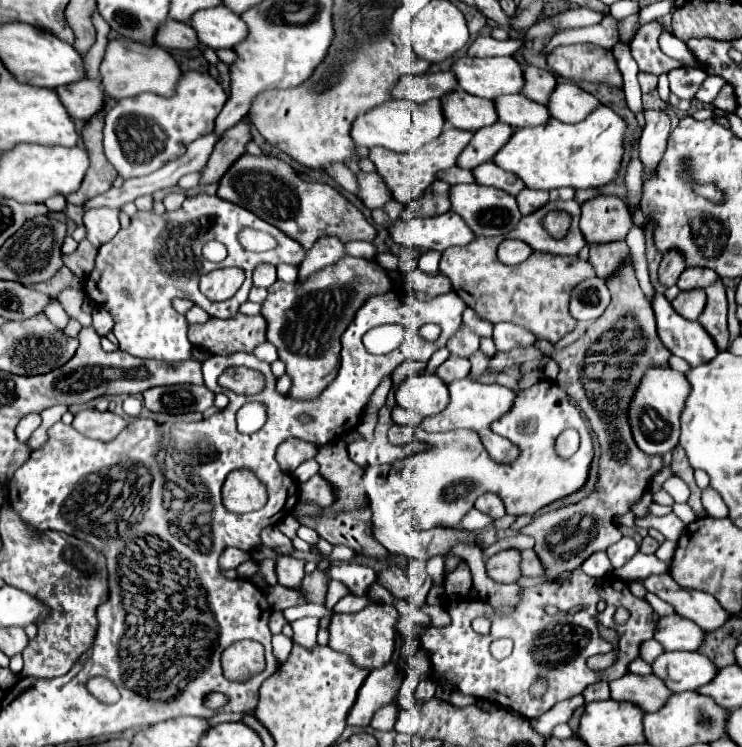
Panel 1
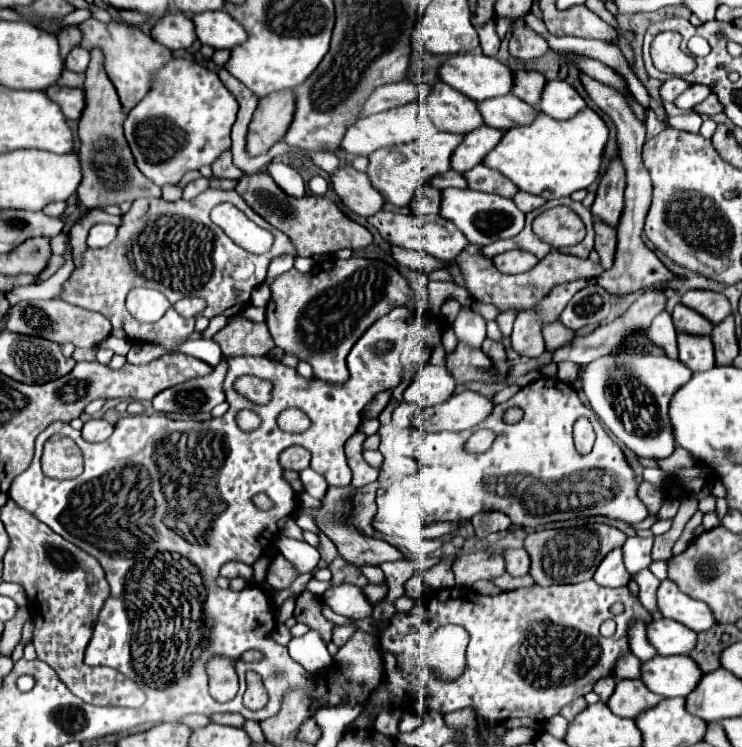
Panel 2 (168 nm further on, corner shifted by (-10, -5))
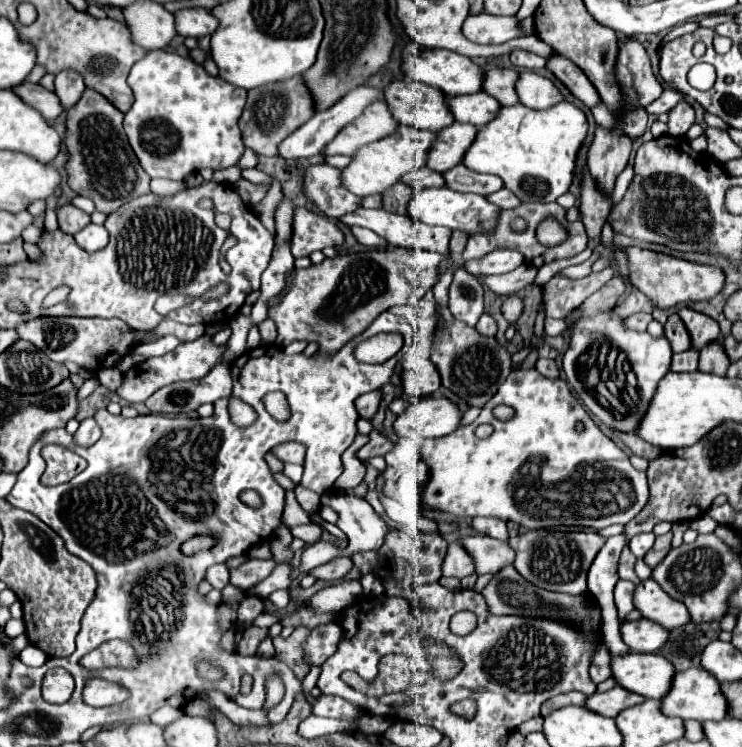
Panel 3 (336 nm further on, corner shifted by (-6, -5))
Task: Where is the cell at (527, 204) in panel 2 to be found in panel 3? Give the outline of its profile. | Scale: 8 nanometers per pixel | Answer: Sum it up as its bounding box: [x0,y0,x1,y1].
[488,189,522,209]

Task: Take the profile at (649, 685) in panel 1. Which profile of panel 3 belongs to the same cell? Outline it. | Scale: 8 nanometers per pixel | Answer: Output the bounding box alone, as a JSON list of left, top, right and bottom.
[586,687,646,717]

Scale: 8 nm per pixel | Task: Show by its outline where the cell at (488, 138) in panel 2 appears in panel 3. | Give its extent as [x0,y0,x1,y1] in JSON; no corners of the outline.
[428,123,478,173]

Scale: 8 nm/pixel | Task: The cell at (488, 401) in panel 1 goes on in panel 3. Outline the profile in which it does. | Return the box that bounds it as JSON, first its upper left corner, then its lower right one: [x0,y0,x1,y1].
[394,397,462,437]

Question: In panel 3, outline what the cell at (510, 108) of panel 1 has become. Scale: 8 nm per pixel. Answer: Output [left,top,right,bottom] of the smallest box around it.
[448,91,502,127]

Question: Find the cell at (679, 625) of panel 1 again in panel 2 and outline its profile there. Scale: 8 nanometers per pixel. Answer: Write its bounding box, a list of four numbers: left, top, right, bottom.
[646,619,696,655]

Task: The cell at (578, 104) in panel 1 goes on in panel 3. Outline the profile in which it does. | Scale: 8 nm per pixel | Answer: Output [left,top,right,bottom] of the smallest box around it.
[516,71,564,109]

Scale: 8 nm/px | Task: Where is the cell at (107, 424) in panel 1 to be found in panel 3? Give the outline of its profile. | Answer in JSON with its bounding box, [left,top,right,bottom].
[74,419,100,447]

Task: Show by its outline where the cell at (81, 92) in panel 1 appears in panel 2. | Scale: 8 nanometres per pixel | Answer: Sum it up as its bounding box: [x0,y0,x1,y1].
[44,85,84,119]

